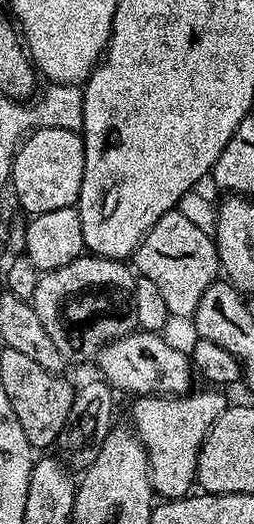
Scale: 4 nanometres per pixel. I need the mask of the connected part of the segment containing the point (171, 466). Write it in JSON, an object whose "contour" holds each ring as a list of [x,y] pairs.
{"contour":[[[220,390],[197,391],[187,395],[143,395],[132,400],[133,419],[137,422],[135,434],[145,446],[149,458],[149,479],[153,482],[153,490],[162,500],[183,499],[194,490],[197,482],[197,462],[203,441],[207,433],[215,425],[217,418],[225,412],[227,400],[220,395]]]}

